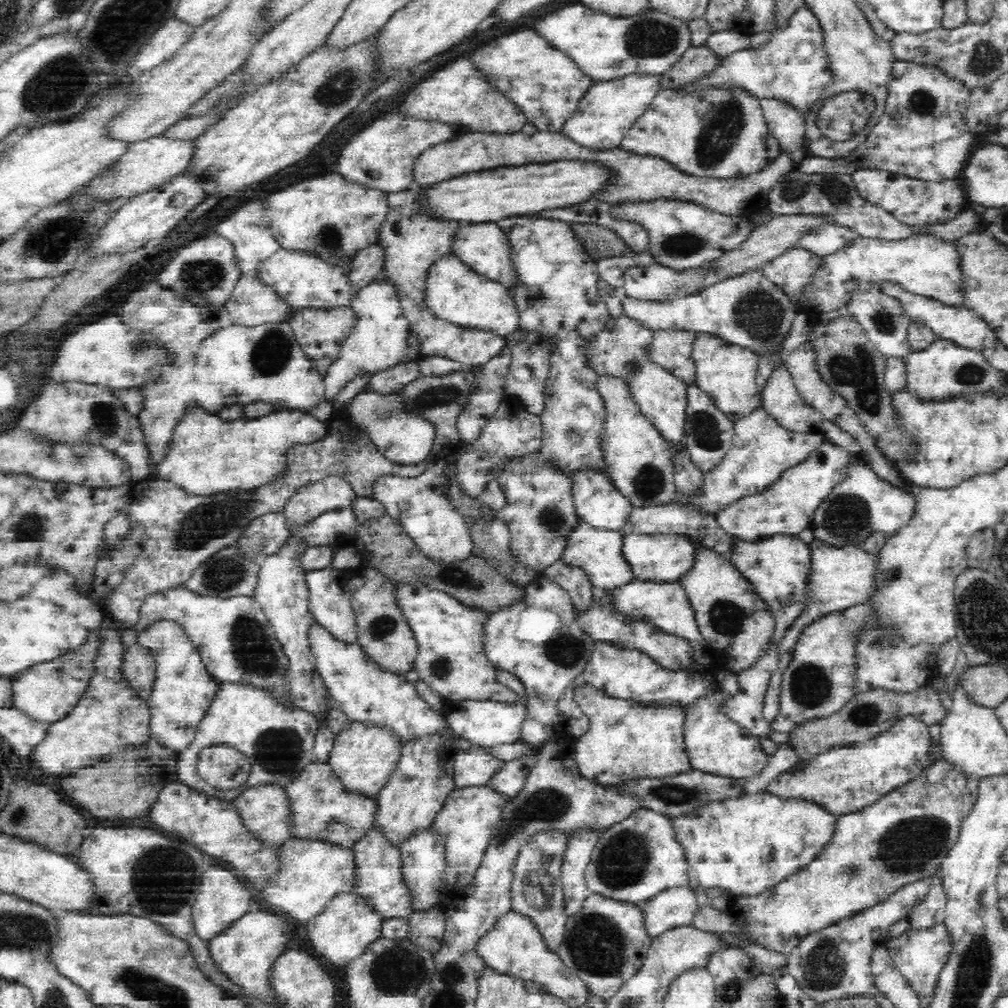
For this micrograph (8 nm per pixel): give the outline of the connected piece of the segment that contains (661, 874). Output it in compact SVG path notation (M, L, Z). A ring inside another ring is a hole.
M638 807L597 835L585 879L591 892L634 904L660 891L686 887L689 866L686 849L678 838L676 820Z

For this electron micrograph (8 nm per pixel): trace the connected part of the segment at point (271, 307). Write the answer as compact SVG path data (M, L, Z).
M255 272L239 277L229 300L221 305L223 316L231 321L230 324L259 326L279 322L285 314L286 305L274 290L262 287L254 279Z

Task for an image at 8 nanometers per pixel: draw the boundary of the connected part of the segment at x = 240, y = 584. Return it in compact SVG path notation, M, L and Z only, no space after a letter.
M232 544L230 547L214 553L205 563L200 564L185 586L198 592L199 595L211 597L226 598L226 596L234 596L234 594L252 595L265 558L265 555L258 555L257 559L250 558L242 548Z

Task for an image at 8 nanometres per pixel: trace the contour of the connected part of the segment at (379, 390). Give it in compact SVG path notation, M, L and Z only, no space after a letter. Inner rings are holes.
M418 363L398 364L398 366L389 367L386 372L368 377L363 390L380 396L396 395L406 382L414 380L416 376L420 376Z

